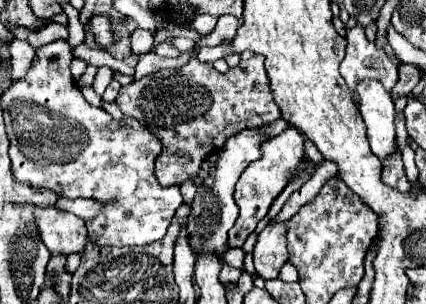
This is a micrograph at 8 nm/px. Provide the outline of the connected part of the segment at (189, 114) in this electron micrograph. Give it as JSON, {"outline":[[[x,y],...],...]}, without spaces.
{"outline":[[[259,54],[251,56],[249,60],[241,60],[241,64],[233,70],[227,70],[227,74],[219,74],[211,64],[201,64],[197,58],[191,58],[185,66],[177,70],[159,70],[141,80],[135,80],[129,86],[123,86],[115,102],[123,114],[135,116],[141,124],[153,128],[153,132],[163,142],[163,152],[155,162],[155,174],[159,184],[163,186],[183,184],[187,178],[195,176],[201,170],[203,160],[211,152],[217,152],[235,132],[241,132],[243,128],[253,128],[255,124],[271,124],[279,118],[279,108],[275,108],[271,100],[271,88],[267,84],[267,72],[263,68],[263,56]]]}

